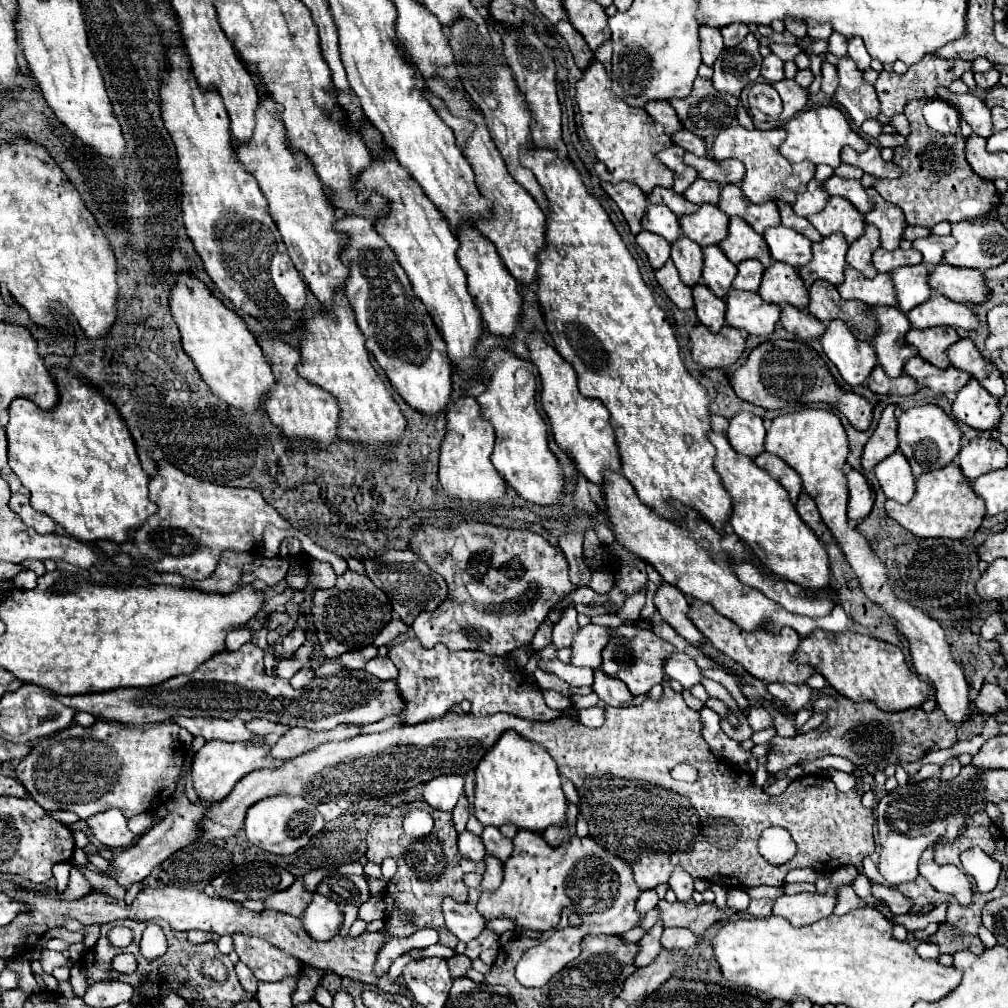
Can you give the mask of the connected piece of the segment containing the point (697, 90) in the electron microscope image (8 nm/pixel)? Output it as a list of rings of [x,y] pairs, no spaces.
[[[696,78],[690,96],[668,100],[676,110],[682,126],[692,134],[706,138],[708,134],[718,134],[720,130],[734,124],[738,98],[730,94],[720,94],[714,90],[712,82],[706,78]]]

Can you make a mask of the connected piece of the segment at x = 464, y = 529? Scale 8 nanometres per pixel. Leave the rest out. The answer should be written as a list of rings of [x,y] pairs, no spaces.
[[[462,522],[448,530],[434,526],[420,526],[412,532],[410,548],[428,562],[428,566],[444,576],[448,584],[448,598],[434,612],[420,612],[412,624],[416,638],[422,646],[444,644],[450,650],[482,650],[490,656],[502,656],[522,644],[530,644],[538,626],[546,620],[548,610],[560,602],[576,586],[568,580],[566,556],[556,550],[542,536],[520,530],[504,530],[496,526],[484,526],[478,522]]]

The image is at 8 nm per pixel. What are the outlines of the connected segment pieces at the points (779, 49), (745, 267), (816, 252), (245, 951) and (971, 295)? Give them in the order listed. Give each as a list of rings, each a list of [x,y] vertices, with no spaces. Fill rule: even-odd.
[[[770,44],[770,50],[782,58],[782,60],[794,60],[794,56],[798,54],[798,46],[780,46],[780,44]]]
[[[744,260],[738,264],[738,274],[734,278],[734,288],[738,290],[758,290],[764,266],[758,260]]]
[[[840,232],[830,234],[820,242],[814,242],[812,260],[800,266],[800,276],[804,284],[812,286],[816,280],[828,280],[838,286],[844,280],[846,250],[848,250],[848,242]]]
[[[232,934],[234,950],[238,952],[240,960],[252,970],[252,974],[258,980],[276,982],[290,974],[298,976],[302,970],[302,964],[284,954],[282,950],[274,948],[272,944],[260,940],[260,938],[248,938],[244,934]]]
[[[940,262],[930,268],[928,284],[932,290],[940,292],[942,296],[954,302],[984,302],[988,296],[988,288],[984,284],[982,272],[972,268],[958,268],[946,262]]]

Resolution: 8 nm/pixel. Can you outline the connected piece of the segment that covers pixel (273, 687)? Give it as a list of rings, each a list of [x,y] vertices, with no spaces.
[[[246,642],[238,652],[224,650],[212,656],[194,674],[180,674],[152,688],[124,688],[110,690],[108,694],[84,694],[72,698],[58,696],[58,700],[96,718],[132,726],[168,722],[176,716],[210,716],[224,720],[238,716],[246,722],[252,718],[268,718],[270,722],[288,726],[330,730],[334,726],[378,722],[390,714],[400,714],[404,708],[394,680],[382,682],[366,670],[346,670],[336,662],[320,666],[316,678],[298,692],[290,682],[266,674],[264,650],[252,642]]]

